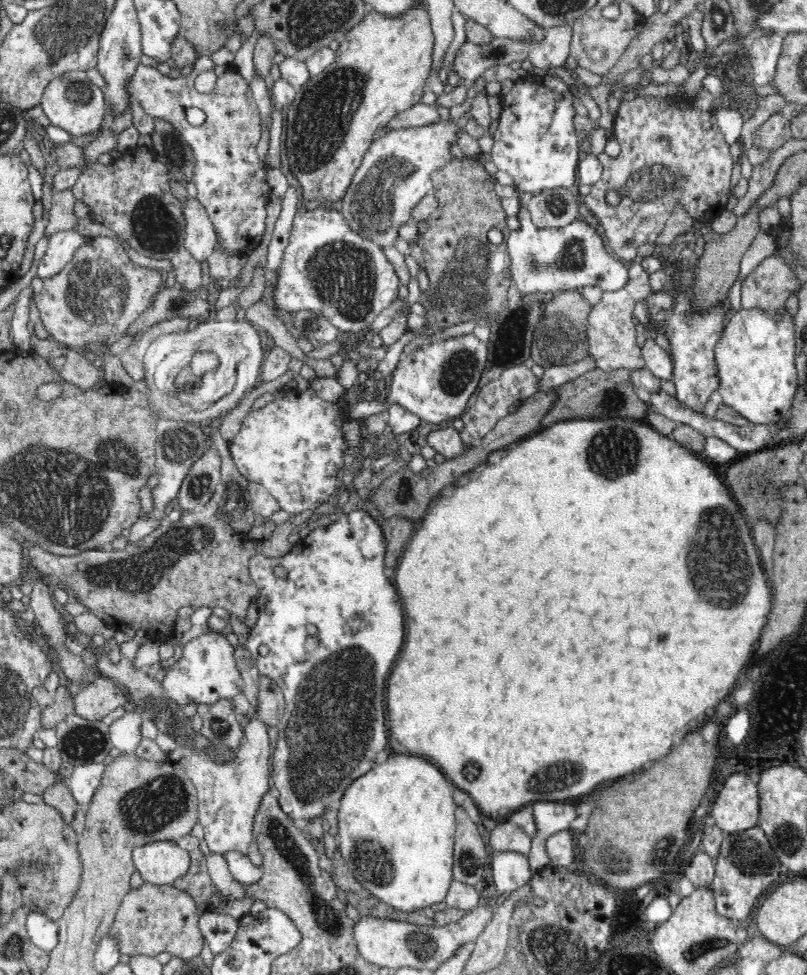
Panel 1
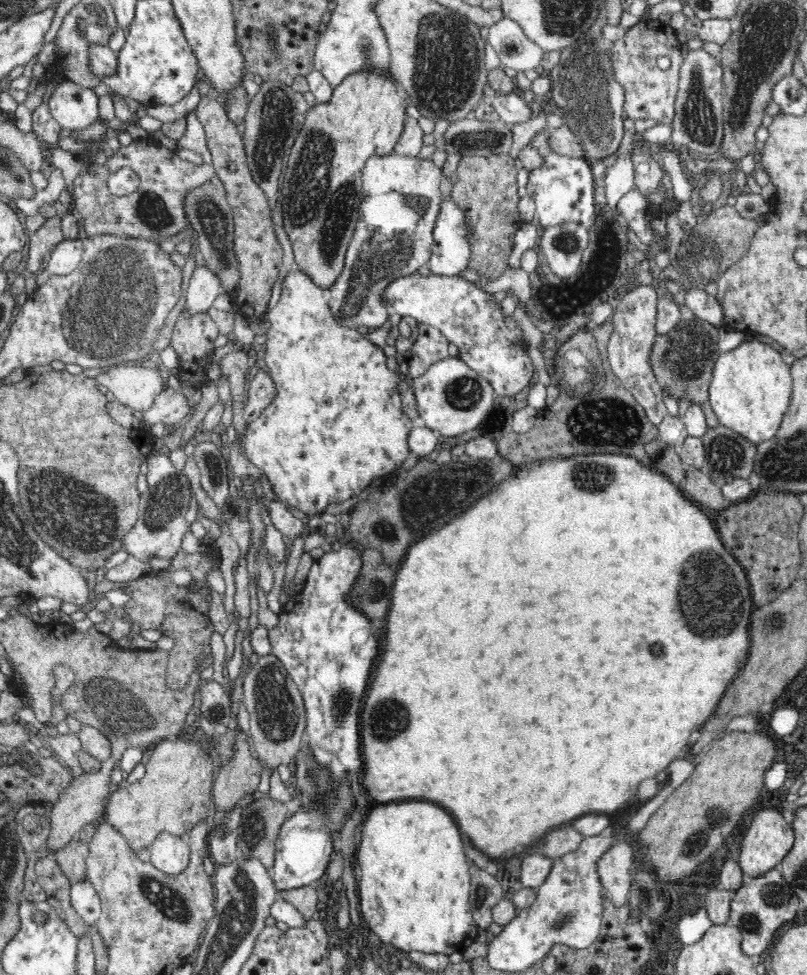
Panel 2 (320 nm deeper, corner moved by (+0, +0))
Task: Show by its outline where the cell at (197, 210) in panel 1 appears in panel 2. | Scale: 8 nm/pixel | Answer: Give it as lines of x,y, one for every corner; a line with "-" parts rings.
202,262
194,269
186,289
185,310
189,314
208,313
218,296
219,278

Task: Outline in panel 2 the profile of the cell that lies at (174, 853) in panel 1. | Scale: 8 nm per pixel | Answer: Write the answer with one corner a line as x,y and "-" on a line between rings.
161,833
150,848
151,863
158,870
179,875
189,864
191,849
186,838

